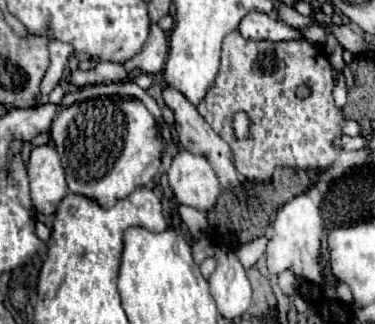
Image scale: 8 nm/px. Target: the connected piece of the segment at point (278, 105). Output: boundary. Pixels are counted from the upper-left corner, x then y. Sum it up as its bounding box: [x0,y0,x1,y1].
[197,31,345,183]

